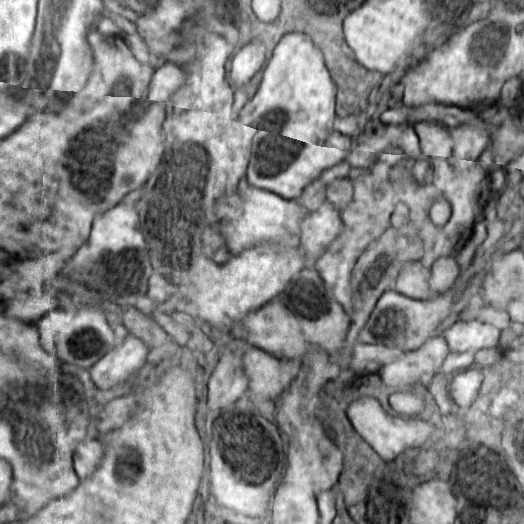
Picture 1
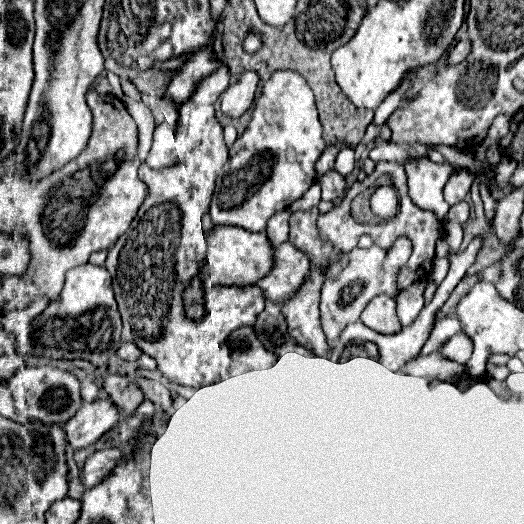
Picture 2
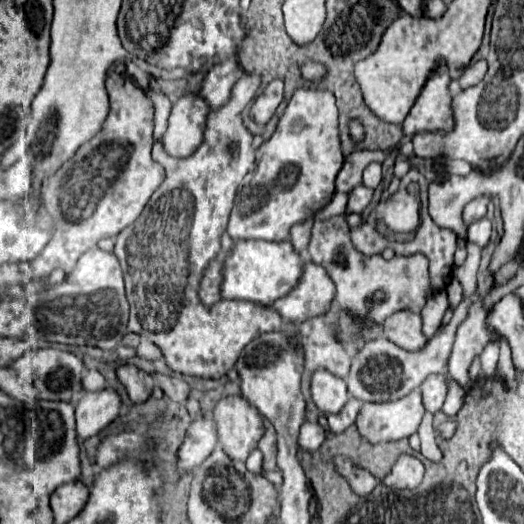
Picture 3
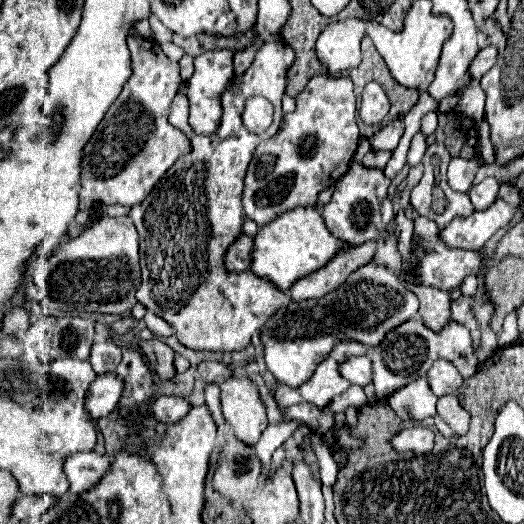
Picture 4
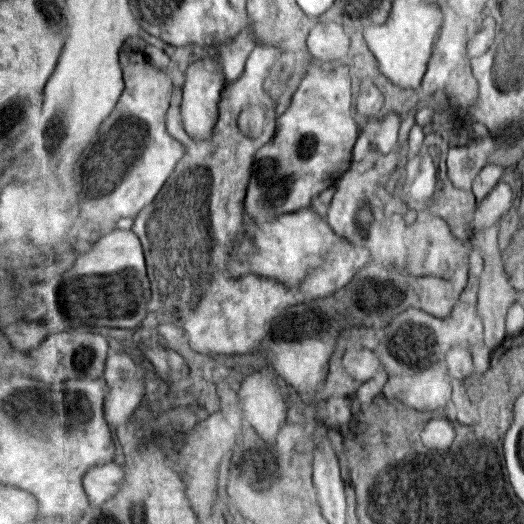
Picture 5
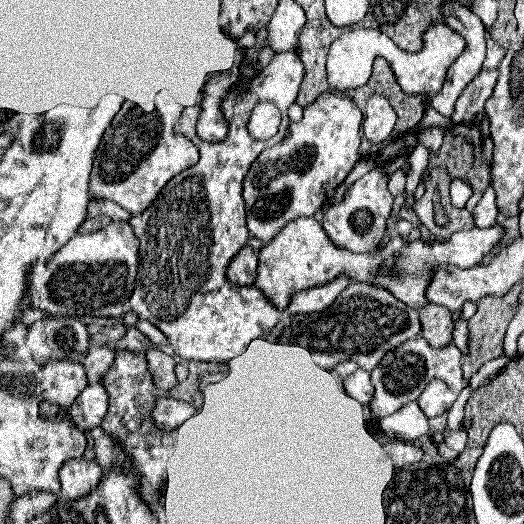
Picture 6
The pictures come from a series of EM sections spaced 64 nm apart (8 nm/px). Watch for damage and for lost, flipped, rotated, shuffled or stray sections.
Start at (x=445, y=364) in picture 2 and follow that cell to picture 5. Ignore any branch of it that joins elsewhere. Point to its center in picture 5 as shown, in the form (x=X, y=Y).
(x=459, y=357)

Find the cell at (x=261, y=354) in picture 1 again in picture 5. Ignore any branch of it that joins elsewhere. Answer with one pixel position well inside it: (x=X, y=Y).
(x=262, y=402)

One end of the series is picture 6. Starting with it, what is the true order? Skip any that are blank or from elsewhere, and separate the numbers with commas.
6, 4, 5, 3, 2, 1

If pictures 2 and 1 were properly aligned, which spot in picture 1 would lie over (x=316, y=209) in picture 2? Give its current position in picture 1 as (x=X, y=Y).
(x=353, y=176)

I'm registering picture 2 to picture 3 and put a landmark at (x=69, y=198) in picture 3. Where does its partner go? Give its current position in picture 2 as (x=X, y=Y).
(x=57, y=217)

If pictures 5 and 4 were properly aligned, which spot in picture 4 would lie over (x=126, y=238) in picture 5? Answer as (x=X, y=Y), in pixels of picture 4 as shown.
(x=122, y=225)

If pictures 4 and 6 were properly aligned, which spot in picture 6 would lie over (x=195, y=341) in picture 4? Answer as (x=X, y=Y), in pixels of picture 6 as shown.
(x=190, y=348)

